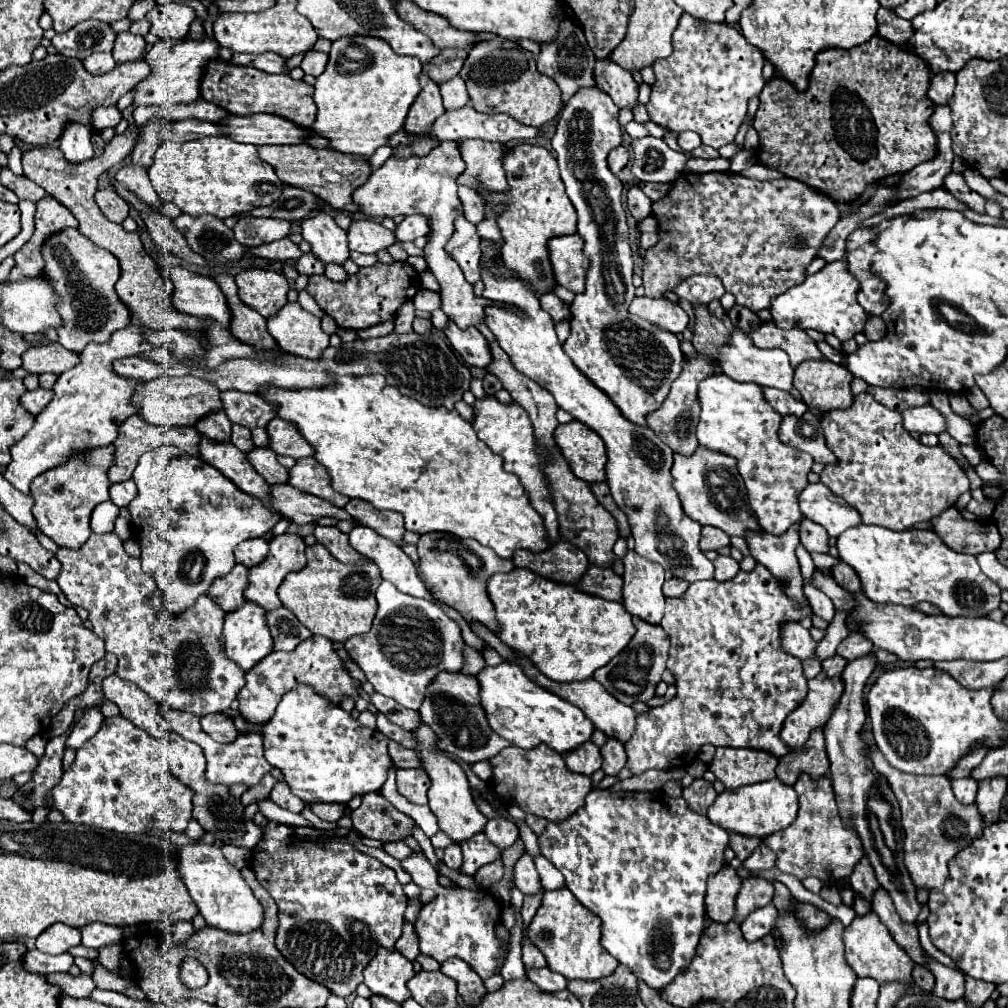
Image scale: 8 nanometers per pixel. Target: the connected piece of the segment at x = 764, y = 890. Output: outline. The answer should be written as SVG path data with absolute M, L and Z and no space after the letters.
M745 878L735 900L735 916L739 922L747 918L753 910L767 906L773 898L773 884L765 878Z

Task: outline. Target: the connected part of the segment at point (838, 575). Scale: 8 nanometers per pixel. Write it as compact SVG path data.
M837 562L837 564L831 568L831 574L833 574L833 578L839 582L839 586L841 586L843 590L861 592L859 576L857 576L855 570L853 570L851 566L847 566L845 562Z

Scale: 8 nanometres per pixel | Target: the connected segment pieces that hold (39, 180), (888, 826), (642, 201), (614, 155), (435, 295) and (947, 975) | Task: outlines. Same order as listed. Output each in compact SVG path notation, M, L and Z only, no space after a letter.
M139 128L135 132L119 134L111 140L111 144L107 144L103 156L89 158L89 160L77 162L77 164L71 164L59 148L51 148L51 146L31 148L23 154L23 174L73 212L73 216L79 220L79 232L83 236L87 236L91 242L95 242L97 246L101 246L117 256L117 260L121 264L121 278L117 280L115 292L123 300L123 304L129 306L131 324L135 324L135 326L145 324L153 330L171 330L171 328L191 330L191 334L199 334L199 320L195 316L183 314L183 312L175 310L175 306L171 306L171 280L167 278L165 270L161 270L151 260L151 256L143 250L139 232L127 232L121 224L107 220L101 214L99 206L95 204L95 192L97 192L95 180L99 180L99 176L105 170L109 170L113 164L123 162L133 152L137 134L139 134Z
M873 654L853 660L843 670L843 684L845 692L839 700L839 706L835 708L835 714L825 724L823 734L827 742L827 756L831 762L831 780L837 794L837 802L841 806L843 820L847 824L853 824L857 828L857 834L863 842L863 848L869 854L869 860L875 868L879 884L885 886L885 890L891 894L897 914L905 924L915 924L917 916L921 912L921 904L917 902L917 888L907 874L907 868L903 864L903 828L901 828L901 814L899 814L899 802L887 784L883 776L863 756L863 740L859 736L863 722L865 722L865 708L863 708L863 686L873 672L877 660Z
M631 186L627 192L627 208L635 220L645 220L651 214L651 200L639 190L639 186Z
M617 146L615 150L611 150L611 154L609 154L607 160L609 160L609 168L615 174L619 174L627 166L627 162L629 162L629 152L623 146Z
M419 290L415 294L413 302L415 302L415 308L417 310L423 310L423 312L433 312L433 310L441 308L439 292L433 292L433 290Z
M925 956L925 968L935 976L935 988L933 992L945 1000L957 1000L965 994L965 972L959 968L949 968L931 958Z

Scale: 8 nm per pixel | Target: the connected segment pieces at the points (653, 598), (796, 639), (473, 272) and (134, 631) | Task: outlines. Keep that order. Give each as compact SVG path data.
M627 550L623 566L623 604L627 612L645 622L659 624L665 606L665 596L661 592L665 576L663 566L639 556L635 550Z
M783 622L779 640L781 640L781 648L787 654L797 656L799 660L807 660L813 656L815 640L809 636L809 630L805 630L799 622Z
M459 216L455 220L455 234L447 242L447 252L451 254L451 258L455 258L459 262L467 282L471 282L471 284L481 280L479 240L481 238L477 236L475 224L467 222L465 216Z
M115 532L91 534L79 550L59 548L55 558L63 566L57 584L61 586L69 602L73 602L75 606L83 606L89 612L93 632L101 640L105 640L105 648L119 658L119 678L135 682L155 702L167 704L175 710L193 712L197 716L229 710L231 702L237 698L237 692L243 688L245 670L239 670L239 666L235 666L235 662L223 650L221 630L225 612L213 598L209 598L209 594L203 594L197 604L171 618L163 608L159 586L141 570L141 560L129 556L123 550L123 540Z

